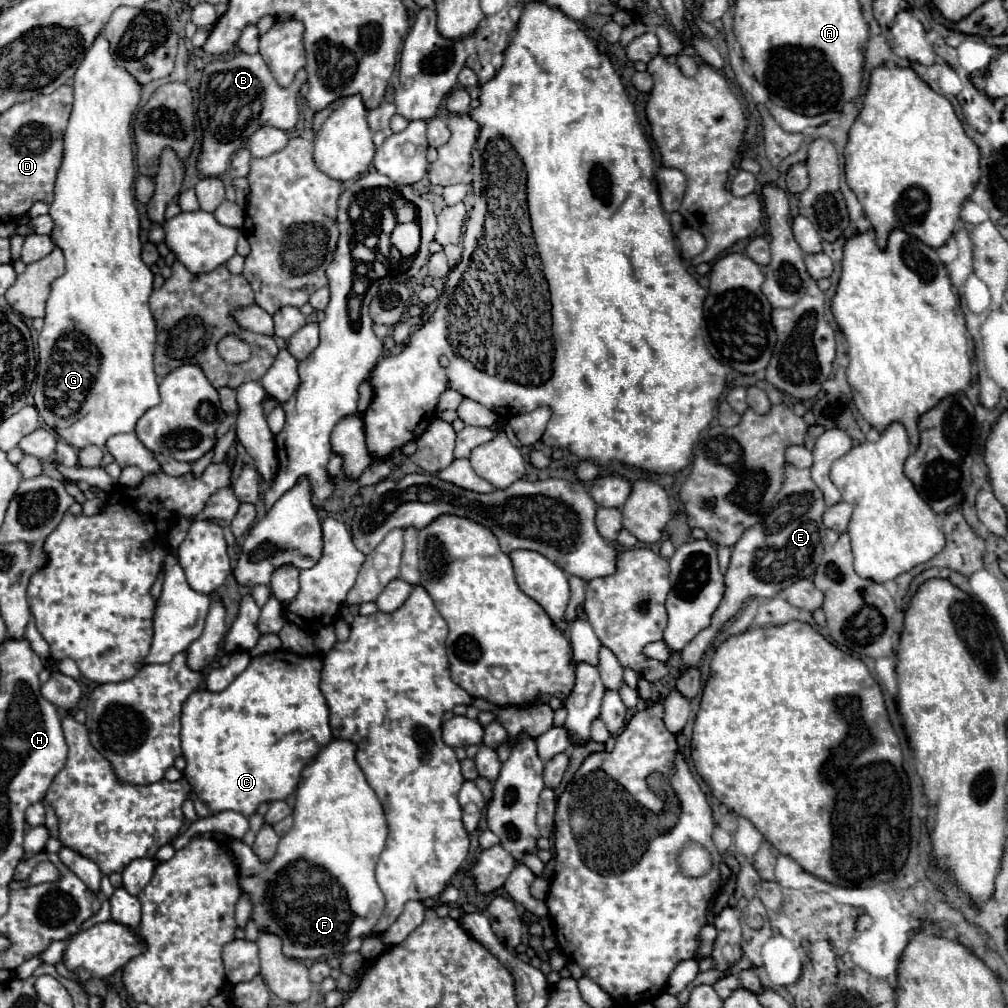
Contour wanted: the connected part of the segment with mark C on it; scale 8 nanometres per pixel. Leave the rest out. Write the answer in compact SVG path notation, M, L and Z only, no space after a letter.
M277 650L253 658L247 670L243 670L223 692L201 688L187 698L181 712L181 746L187 760L183 774L195 796L205 802L211 812L233 810L251 816L261 802L287 800L287 796L295 792L301 770L313 762L331 740L329 708L319 690L321 666L323 660L319 654L297 656L293 652Z

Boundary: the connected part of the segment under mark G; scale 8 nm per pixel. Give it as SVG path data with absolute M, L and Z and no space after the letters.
M99 34L93 42L93 46L87 50L81 66L77 68L73 76L75 84L75 102L73 102L73 112L69 118L69 126L63 136L63 162L57 172L57 182L55 182L55 200L49 206L49 216L55 222L55 228L51 232L51 240L55 246L59 246L65 254L65 274L57 278L51 286L51 294L47 300L47 314L45 314L45 326L39 334L39 372L35 378L35 408L39 410L39 416L45 420L47 426L51 426L65 442L69 442L75 448L85 448L89 444L95 444L99 448L105 448L105 440L113 434L121 432L133 432L137 420L151 408L161 402L159 390L157 390L157 376L153 372L153 352L155 352L155 338L157 338L157 328L153 314L149 310L149 296L151 296L151 282L153 274L141 260L141 240L139 240L139 212L135 207L135 196L133 192L133 180L135 180L135 164L133 164L133 150L131 150L131 118L133 112L139 106L141 100L141 84L133 78L131 72L125 68L117 66L113 62L113 54L109 50L109 40Z

